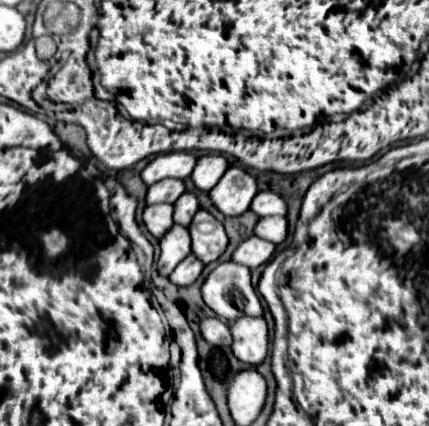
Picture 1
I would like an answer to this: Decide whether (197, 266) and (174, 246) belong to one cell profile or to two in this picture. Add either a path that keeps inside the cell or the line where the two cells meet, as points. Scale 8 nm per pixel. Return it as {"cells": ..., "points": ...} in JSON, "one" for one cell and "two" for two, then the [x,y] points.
{"cells":"two","points":[[168,278],[175,270],[175,267],[185,257],[192,254]]}

